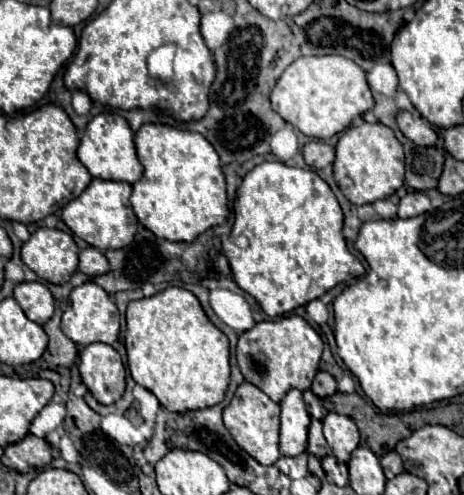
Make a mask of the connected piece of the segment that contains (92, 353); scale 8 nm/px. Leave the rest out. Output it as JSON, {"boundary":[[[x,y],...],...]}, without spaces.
{"boundary":[[[90,343],[80,351],[80,375],[88,391],[104,405],[118,401],[126,389],[120,353],[106,343]]]}

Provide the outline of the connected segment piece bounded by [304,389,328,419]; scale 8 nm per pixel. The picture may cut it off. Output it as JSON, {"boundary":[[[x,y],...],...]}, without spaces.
{"boundary":[[[310,389],[308,391],[304,391],[304,401],[306,401],[306,407],[308,407],[308,413],[312,415],[312,417],[316,417],[316,419],[324,419],[326,417],[326,409],[324,409],[324,405],[322,405],[322,401],[320,401],[320,397],[316,397]]]}

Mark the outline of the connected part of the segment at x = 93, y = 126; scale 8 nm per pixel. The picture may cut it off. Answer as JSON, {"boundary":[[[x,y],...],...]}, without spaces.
{"boundary":[[[104,111],[88,123],[86,133],[78,145],[78,159],[84,163],[84,167],[90,171],[92,177],[126,183],[136,183],[142,177],[142,165],[134,149],[134,133],[130,131],[132,129],[126,123],[126,119],[114,111]]]}

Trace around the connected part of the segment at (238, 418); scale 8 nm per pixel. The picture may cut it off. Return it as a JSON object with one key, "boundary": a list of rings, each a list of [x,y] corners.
{"boundary":[[[242,383],[230,405],[222,411],[224,417],[224,425],[230,431],[230,435],[234,437],[234,441],[250,455],[254,457],[260,465],[272,465],[278,457],[278,425],[280,425],[280,405],[274,403],[266,393],[262,393],[256,385],[252,383]]]}

